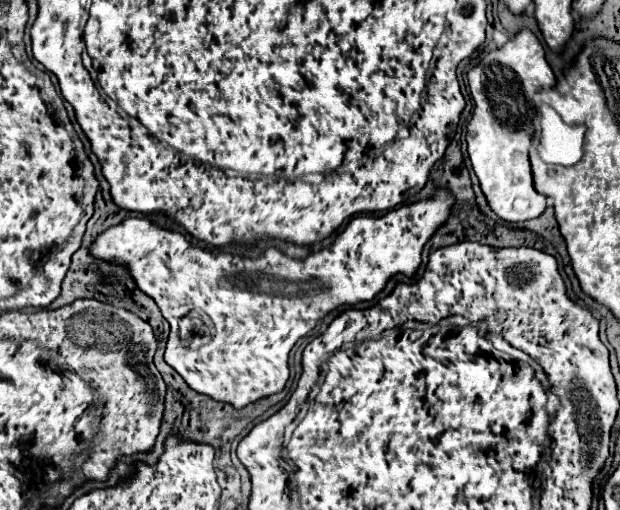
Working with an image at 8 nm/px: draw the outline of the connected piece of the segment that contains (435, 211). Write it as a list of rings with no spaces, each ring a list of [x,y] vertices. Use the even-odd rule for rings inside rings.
[[[438,188],[434,196],[390,210],[384,216],[354,216],[346,230],[330,246],[312,252],[302,260],[294,260],[282,254],[278,248],[266,248],[258,260],[240,258],[238,264],[230,264],[230,252],[192,246],[184,234],[160,228],[148,218],[126,218],[124,222],[110,226],[94,238],[94,242],[88,246],[88,254],[96,260],[124,266],[134,284],[158,304],[162,316],[170,322],[164,360],[194,392],[234,408],[244,408],[280,392],[286,386],[290,376],[288,354],[300,338],[310,334],[318,320],[338,306],[354,306],[358,302],[374,300],[384,290],[388,280],[398,274],[412,278],[422,262],[420,256],[424,244],[436,234],[440,226],[446,224],[454,202],[456,198],[450,190]],[[194,308],[200,308],[208,314],[216,332],[208,344],[200,348],[184,348],[184,342],[178,334],[178,322]]]

